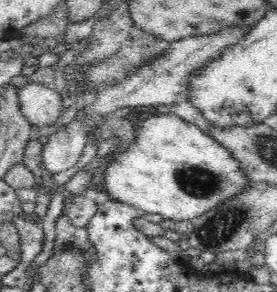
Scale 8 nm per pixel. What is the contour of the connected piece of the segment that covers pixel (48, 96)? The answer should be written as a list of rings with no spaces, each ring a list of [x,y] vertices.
[[[27,83],[18,93],[21,113],[26,120],[44,130],[62,116],[62,97],[53,85]]]

